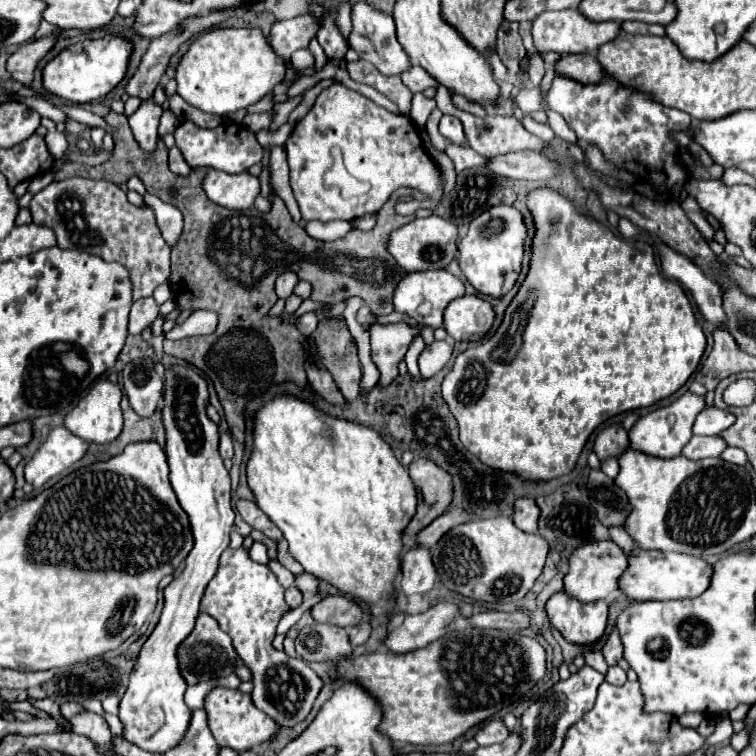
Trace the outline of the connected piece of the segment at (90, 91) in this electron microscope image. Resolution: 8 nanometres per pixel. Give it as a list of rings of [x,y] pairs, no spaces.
[[[106,36],[100,40],[84,40],[68,46],[52,58],[42,70],[42,86],[48,94],[64,98],[72,104],[98,102],[104,98],[126,74],[132,44],[120,36]]]

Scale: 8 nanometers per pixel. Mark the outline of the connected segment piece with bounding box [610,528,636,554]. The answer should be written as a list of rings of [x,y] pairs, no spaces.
[[[610,528],[610,538],[612,538],[626,554],[630,554],[630,552],[636,548],[636,544],[632,544],[632,538],[630,538],[622,528]]]

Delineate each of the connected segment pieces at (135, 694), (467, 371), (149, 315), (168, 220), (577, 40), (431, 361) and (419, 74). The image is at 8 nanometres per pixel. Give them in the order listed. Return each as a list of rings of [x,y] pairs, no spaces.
[[[168,366],[164,372],[164,406],[162,406],[162,424],[166,430],[166,456],[168,456],[168,466],[170,466],[170,482],[172,488],[178,496],[180,506],[186,510],[190,516],[190,526],[194,534],[194,548],[186,558],[184,570],[164,588],[164,610],[160,616],[158,626],[146,640],[146,644],[140,650],[140,656],[136,660],[134,672],[130,674],[130,686],[120,702],[120,720],[124,722],[124,738],[136,746],[140,746],[146,752],[158,752],[164,754],[170,748],[176,748],[180,740],[184,738],[192,712],[184,702],[184,692],[186,692],[186,682],[180,676],[178,670],[178,660],[176,660],[176,648],[178,644],[192,632],[194,620],[198,616],[198,606],[200,598],[204,594],[204,588],[212,580],[218,568],[218,558],[226,550],[230,542],[230,530],[234,524],[234,510],[230,502],[230,476],[228,470],[222,464],[220,452],[218,452],[218,438],[220,430],[218,426],[208,418],[206,406],[210,404],[208,398],[208,384],[206,380],[192,368],[192,366]]]
[[[552,188],[530,190],[528,192],[528,210],[534,216],[536,227],[532,239],[533,250],[528,274],[526,274],[518,294],[514,296],[514,300],[506,308],[504,320],[500,324],[500,328],[496,330],[496,334],[490,340],[480,342],[468,350],[460,352],[454,358],[454,366],[442,382],[442,396],[448,402],[450,412],[458,420],[462,444],[474,456],[478,456],[484,464],[496,466],[496,468],[502,468],[508,472],[520,472],[520,476],[524,476],[528,480],[552,480],[552,478],[558,478],[558,476],[572,472],[588,436],[602,422],[606,422],[608,418],[612,418],[620,412],[630,412],[636,408],[652,406],[658,400],[674,394],[692,376],[692,372],[698,368],[698,362],[700,362],[704,348],[706,348],[706,336],[704,336],[702,328],[698,328],[692,304],[690,304],[684,288],[678,282],[666,280],[660,274],[660,270],[656,266],[656,258],[654,258],[654,248],[650,244],[638,242],[638,240],[624,240],[622,236],[616,236],[602,222],[598,222],[590,214],[580,212],[572,204],[572,200],[568,200],[566,196],[562,196],[560,192],[556,192]]]
[[[154,298],[136,300],[136,302],[132,304],[128,332],[130,332],[130,334],[140,334],[148,324],[154,322],[156,316],[158,316],[158,304],[154,302]]]
[[[148,192],[144,194],[144,202],[150,208],[154,208],[156,224],[158,224],[158,228],[162,228],[160,232],[162,232],[164,240],[170,246],[174,246],[176,240],[178,240],[178,236],[180,236],[180,232],[182,232],[182,214],[180,214],[180,210],[176,206],[172,206],[172,204],[162,202],[158,196],[148,194]]]
[[[560,10],[560,12],[542,12],[532,22],[532,38],[538,52],[558,52],[558,54],[594,54],[602,44],[616,38],[620,24],[616,22],[590,22],[578,10]]]
[[[446,340],[432,342],[432,346],[426,346],[418,358],[418,364],[422,368],[422,376],[430,378],[436,372],[440,372],[444,368],[444,364],[450,360],[450,356],[452,356],[452,344]]]
[[[411,66],[401,75],[402,81],[412,93],[423,92],[429,87],[436,86],[437,82],[420,66]]]

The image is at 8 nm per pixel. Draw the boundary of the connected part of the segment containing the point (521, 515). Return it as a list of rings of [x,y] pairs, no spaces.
[[[520,498],[514,502],[514,514],[512,514],[512,520],[514,524],[524,530],[524,532],[536,532],[538,528],[538,506],[532,498]]]

